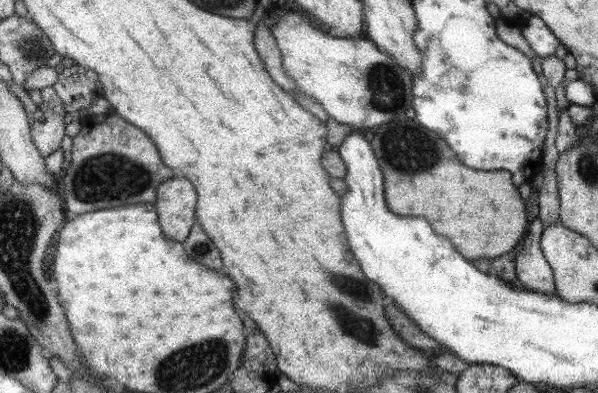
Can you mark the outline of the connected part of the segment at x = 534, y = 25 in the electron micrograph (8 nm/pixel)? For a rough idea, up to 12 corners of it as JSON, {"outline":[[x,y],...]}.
{"outline":[[531,16],[521,34],[535,54],[554,55],[559,39],[545,21]]}

